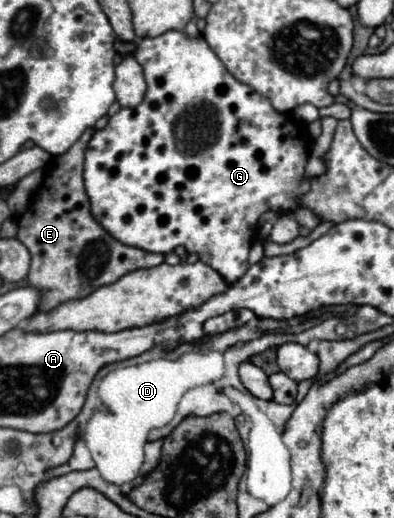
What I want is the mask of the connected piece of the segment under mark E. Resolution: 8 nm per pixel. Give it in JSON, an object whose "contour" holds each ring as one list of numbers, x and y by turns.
{"contour":[[85,130,81,134,81,138,63,154,63,156,55,156,47,168,45,168,45,180,43,186,37,190,37,194,33,196,29,208,17,216,17,240,21,240,27,250,31,252,31,270,29,270,29,286,39,288,41,294,41,306,39,310,53,310,55,306,59,306,61,302,67,302,69,298,79,298,79,296,87,296,93,290,101,288,103,284,113,284,117,282,123,274,139,270,139,268,151,268,157,266,165,260,163,254,153,254,135,246,125,246,119,240,115,240,91,214,91,206,89,206,89,196,85,194,85,184,83,184,83,162,85,162,85,148,91,140,95,130]]}

